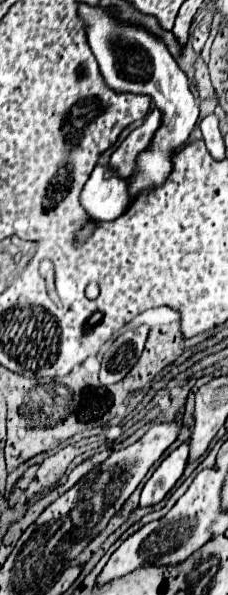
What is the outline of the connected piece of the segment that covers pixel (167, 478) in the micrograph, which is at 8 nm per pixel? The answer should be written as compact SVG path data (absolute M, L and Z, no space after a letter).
M189 441L179 445L167 459L161 461L161 465L155 469L155 473L141 491L141 503L139 503L141 507L159 503L173 489L173 485L179 481L179 477L185 471L187 453L189 453Z

